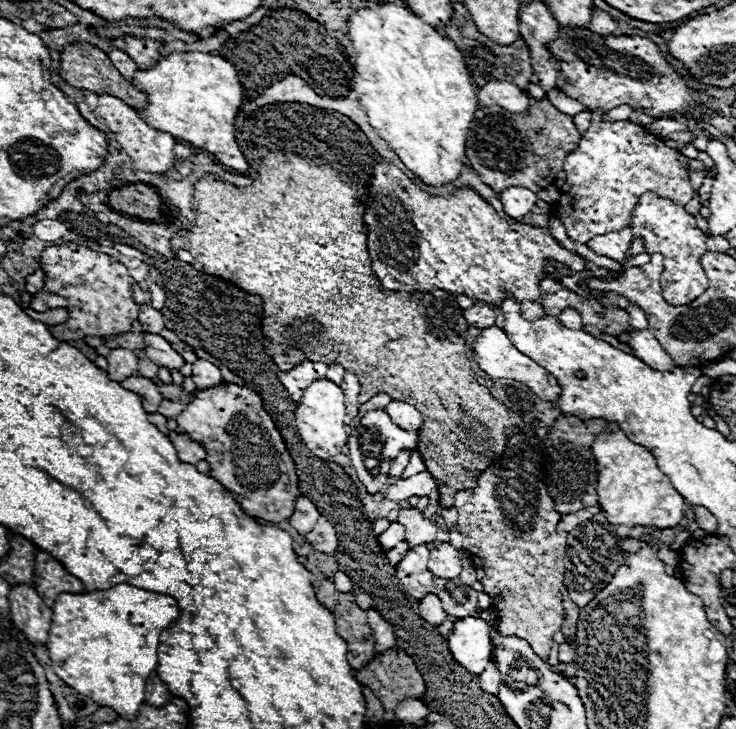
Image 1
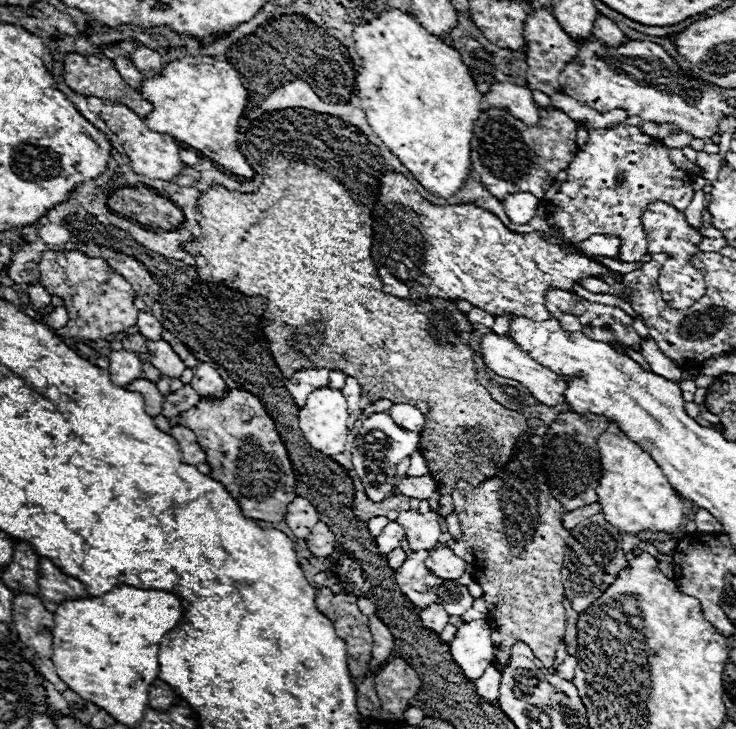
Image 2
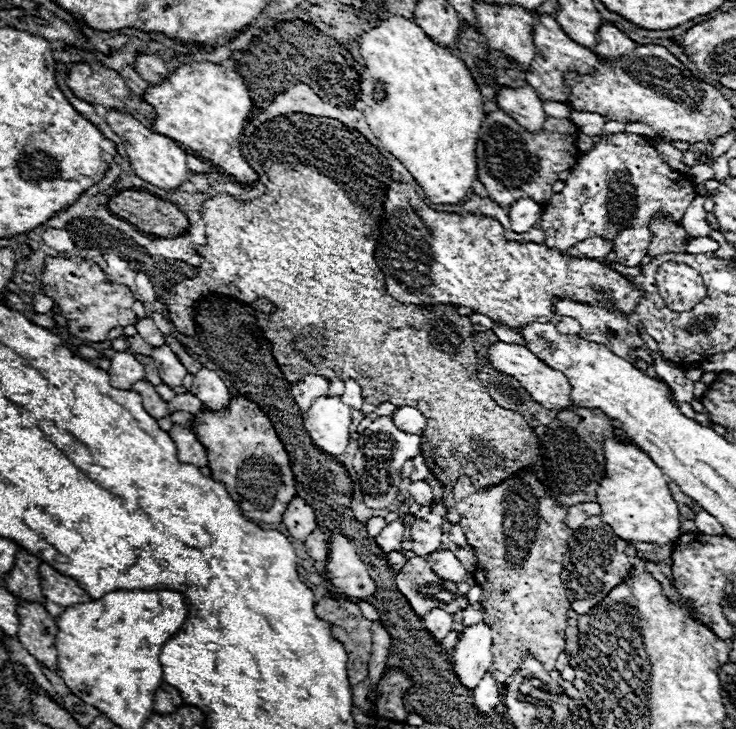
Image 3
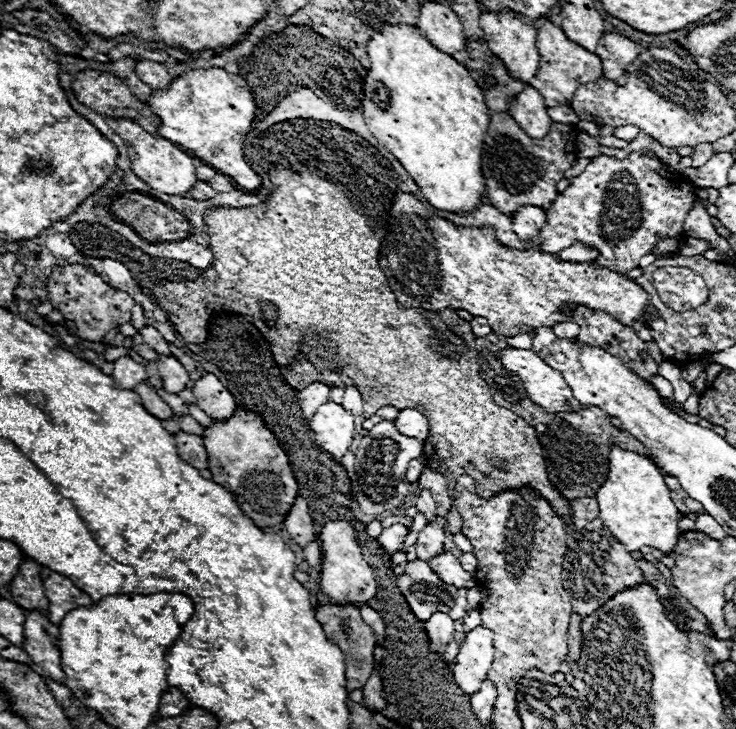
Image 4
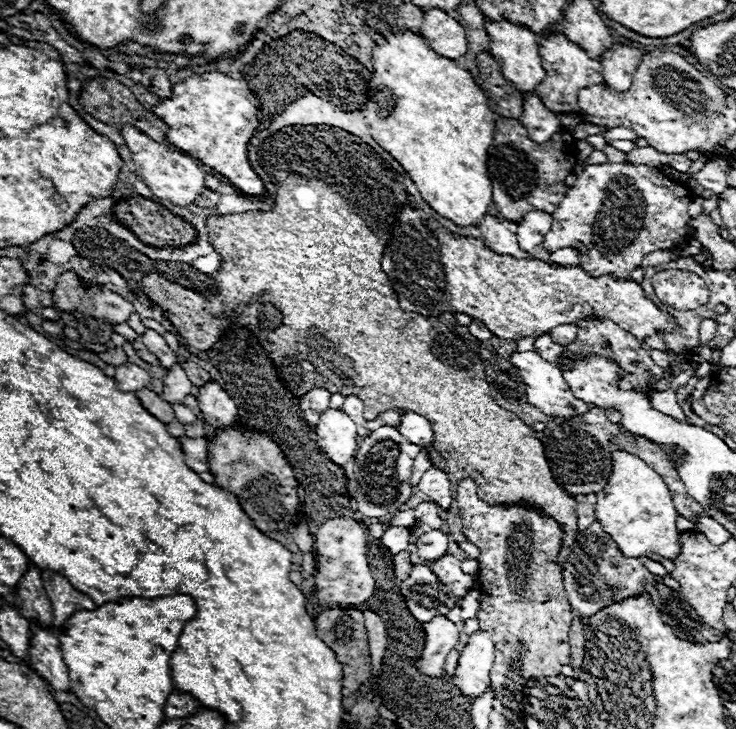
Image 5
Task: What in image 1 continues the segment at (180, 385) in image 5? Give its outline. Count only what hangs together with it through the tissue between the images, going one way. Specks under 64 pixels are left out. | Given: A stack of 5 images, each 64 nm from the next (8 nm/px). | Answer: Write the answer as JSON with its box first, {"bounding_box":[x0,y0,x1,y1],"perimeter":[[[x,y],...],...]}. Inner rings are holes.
{"bounding_box":[142,332,184,370],"perimeter":[[[142,332],[144,338],[144,352],[150,360],[154,360],[156,364],[174,370],[174,368],[182,368],[184,360],[182,356],[172,348],[172,344],[162,338],[160,334],[152,334],[152,332]]]}

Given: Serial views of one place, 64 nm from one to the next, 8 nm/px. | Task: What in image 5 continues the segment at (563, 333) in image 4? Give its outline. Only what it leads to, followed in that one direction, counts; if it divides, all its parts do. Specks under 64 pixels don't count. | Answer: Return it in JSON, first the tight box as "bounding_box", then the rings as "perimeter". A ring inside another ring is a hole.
{"bounding_box":[550,324,578,346],"perimeter":[[[562,324],[562,326],[556,326],[554,330],[550,330],[550,334],[554,336],[556,342],[566,342],[566,346],[570,342],[574,342],[576,334],[578,334],[578,326],[576,324]]]}

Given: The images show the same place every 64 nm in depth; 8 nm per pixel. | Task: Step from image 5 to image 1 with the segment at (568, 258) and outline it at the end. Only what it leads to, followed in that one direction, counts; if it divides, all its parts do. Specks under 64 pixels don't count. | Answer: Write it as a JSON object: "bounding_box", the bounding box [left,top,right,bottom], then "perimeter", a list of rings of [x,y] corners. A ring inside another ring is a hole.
{"bounding_box":[588,192,708,306],"perimeter":[[[654,192],[642,194],[642,200],[634,208],[632,214],[634,224],[628,228],[622,228],[620,232],[610,232],[598,238],[592,238],[588,246],[600,254],[616,260],[618,264],[626,264],[630,260],[630,246],[636,238],[642,238],[644,242],[644,252],[646,254],[656,254],[660,252],[664,256],[664,270],[661,274],[660,285],[663,297],[666,302],[674,306],[682,306],[686,302],[692,302],[698,298],[706,288],[708,288],[708,276],[700,264],[700,258],[708,252],[706,250],[706,240],[708,234],[704,234],[696,226],[696,218],[690,216],[682,206],[668,198],[660,198]]]}

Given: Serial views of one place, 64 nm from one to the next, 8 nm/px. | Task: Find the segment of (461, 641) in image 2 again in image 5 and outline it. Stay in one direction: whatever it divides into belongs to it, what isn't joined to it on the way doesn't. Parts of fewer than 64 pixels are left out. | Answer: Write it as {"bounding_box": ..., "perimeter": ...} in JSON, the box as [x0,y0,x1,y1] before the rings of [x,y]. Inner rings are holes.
{"bounding_box":[454,630,494,698],"perimeter":[[[476,630],[470,634],[468,644],[460,652],[454,684],[468,698],[476,698],[478,694],[490,688],[490,668],[494,662],[494,642],[488,632]]]}

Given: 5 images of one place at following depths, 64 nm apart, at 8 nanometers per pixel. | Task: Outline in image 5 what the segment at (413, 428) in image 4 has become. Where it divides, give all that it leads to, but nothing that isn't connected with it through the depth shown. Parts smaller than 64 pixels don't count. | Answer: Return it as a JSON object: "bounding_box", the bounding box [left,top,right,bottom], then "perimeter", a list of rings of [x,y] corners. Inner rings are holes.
{"bounding_box":[396,412,434,448],"perimeter":[[[404,412],[400,416],[400,424],[396,428],[398,428],[398,432],[404,434],[404,438],[410,438],[410,442],[414,442],[422,448],[426,448],[434,442],[430,422],[416,412]]]}

